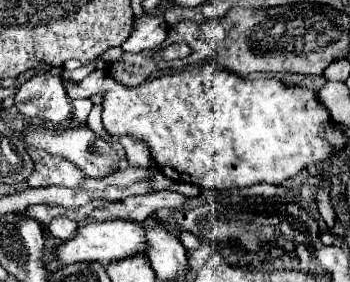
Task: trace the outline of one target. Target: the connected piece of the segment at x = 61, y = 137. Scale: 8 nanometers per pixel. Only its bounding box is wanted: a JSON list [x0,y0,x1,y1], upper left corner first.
[24,127,120,177]

